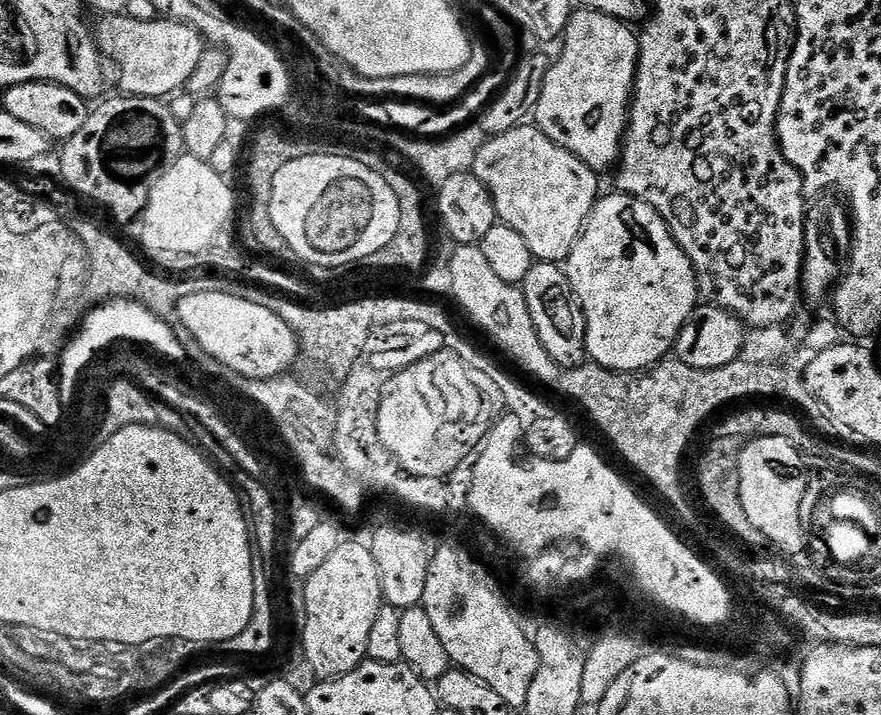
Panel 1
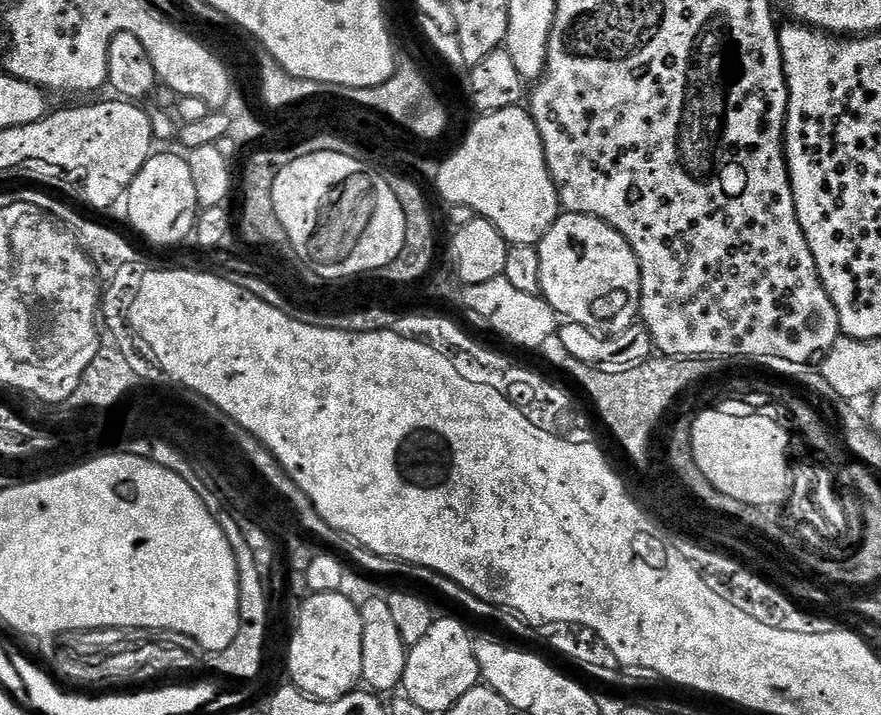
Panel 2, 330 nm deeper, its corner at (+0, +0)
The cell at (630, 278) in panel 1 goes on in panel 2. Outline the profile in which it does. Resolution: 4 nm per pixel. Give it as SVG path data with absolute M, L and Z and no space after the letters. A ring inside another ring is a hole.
M564 212L557 216L538 247L540 295L550 302L553 310L565 321L581 324L591 332L606 336L613 336L615 332L626 330L631 324L637 323L640 311L640 267L634 250L630 250L630 242L626 242L618 230L593 216Z

